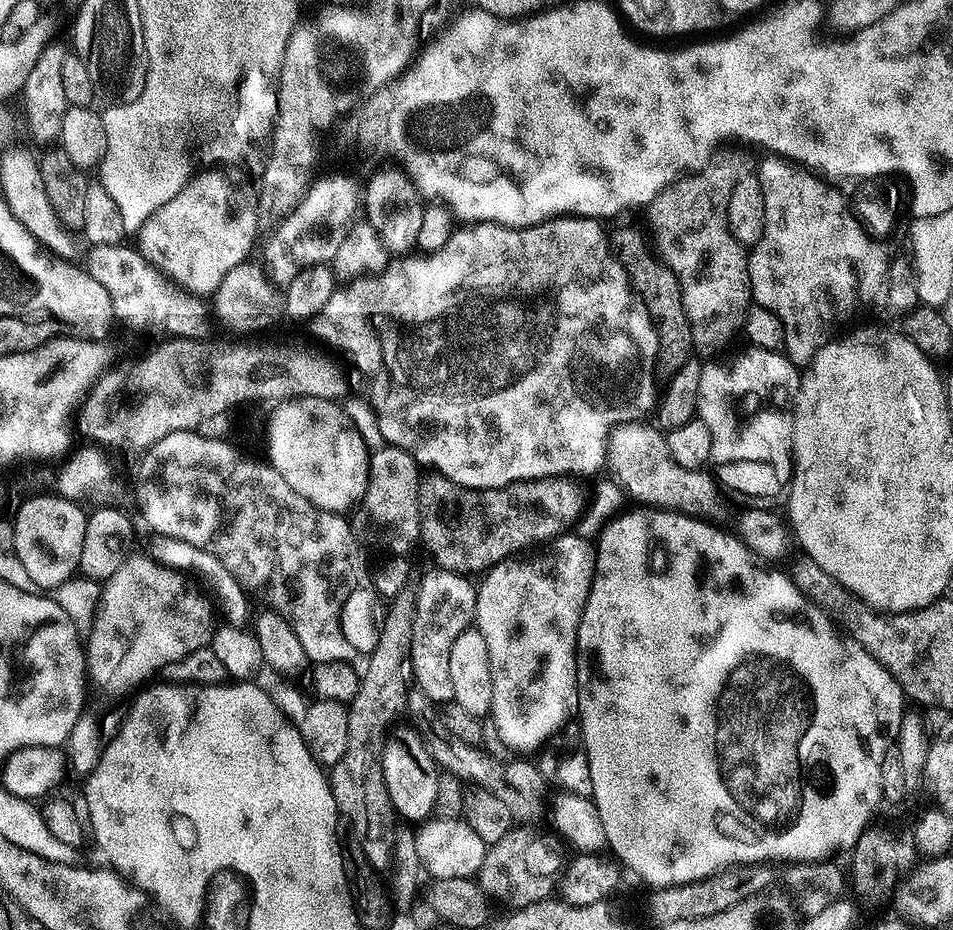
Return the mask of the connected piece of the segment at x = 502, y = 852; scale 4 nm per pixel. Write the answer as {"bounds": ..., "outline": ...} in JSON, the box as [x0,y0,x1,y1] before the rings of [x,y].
{"bounds":[474,826,562,913],"outline":[[[510,826],[505,832],[499,832],[493,840],[485,843],[482,858],[478,858],[474,883],[481,897],[493,896],[508,907],[509,913],[521,912],[531,904],[541,903],[542,897],[554,882],[554,874],[561,865],[562,853],[553,840],[543,840],[530,830],[519,826]]]}

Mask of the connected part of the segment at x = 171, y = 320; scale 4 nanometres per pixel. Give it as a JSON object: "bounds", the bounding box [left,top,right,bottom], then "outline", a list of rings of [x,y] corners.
{"bounds":[86,243,209,339],"outline":[[[120,243],[93,245],[89,251],[86,263],[90,274],[109,291],[120,321],[148,325],[180,338],[205,339],[209,335],[207,308],[194,302],[188,294],[175,293],[165,286],[158,272],[147,265],[138,249]]]}

